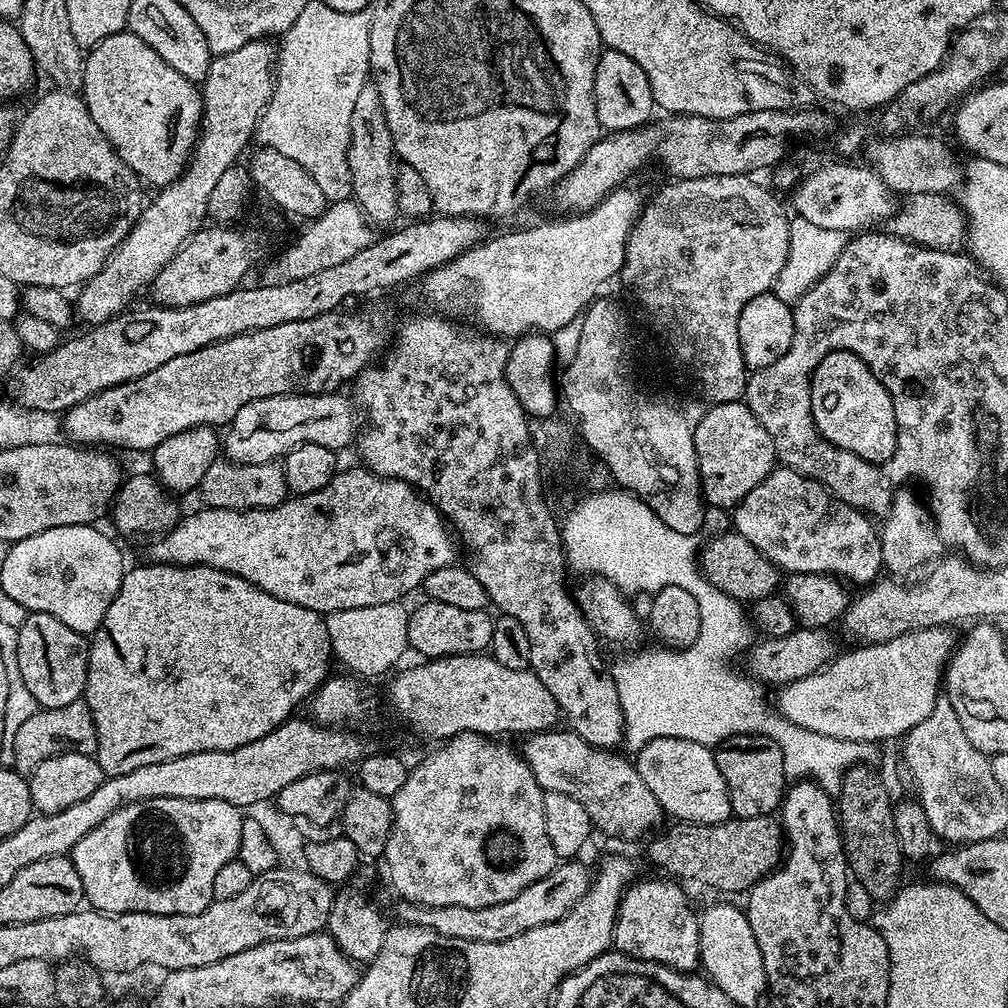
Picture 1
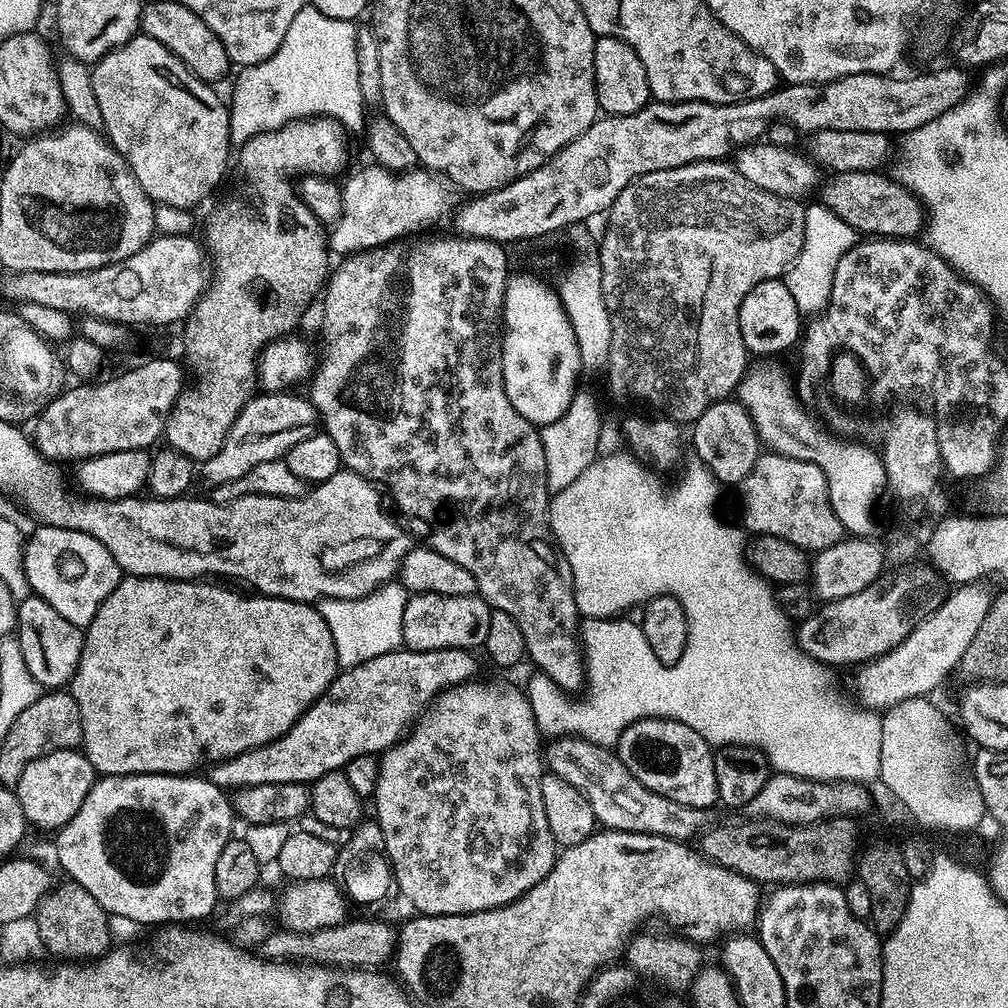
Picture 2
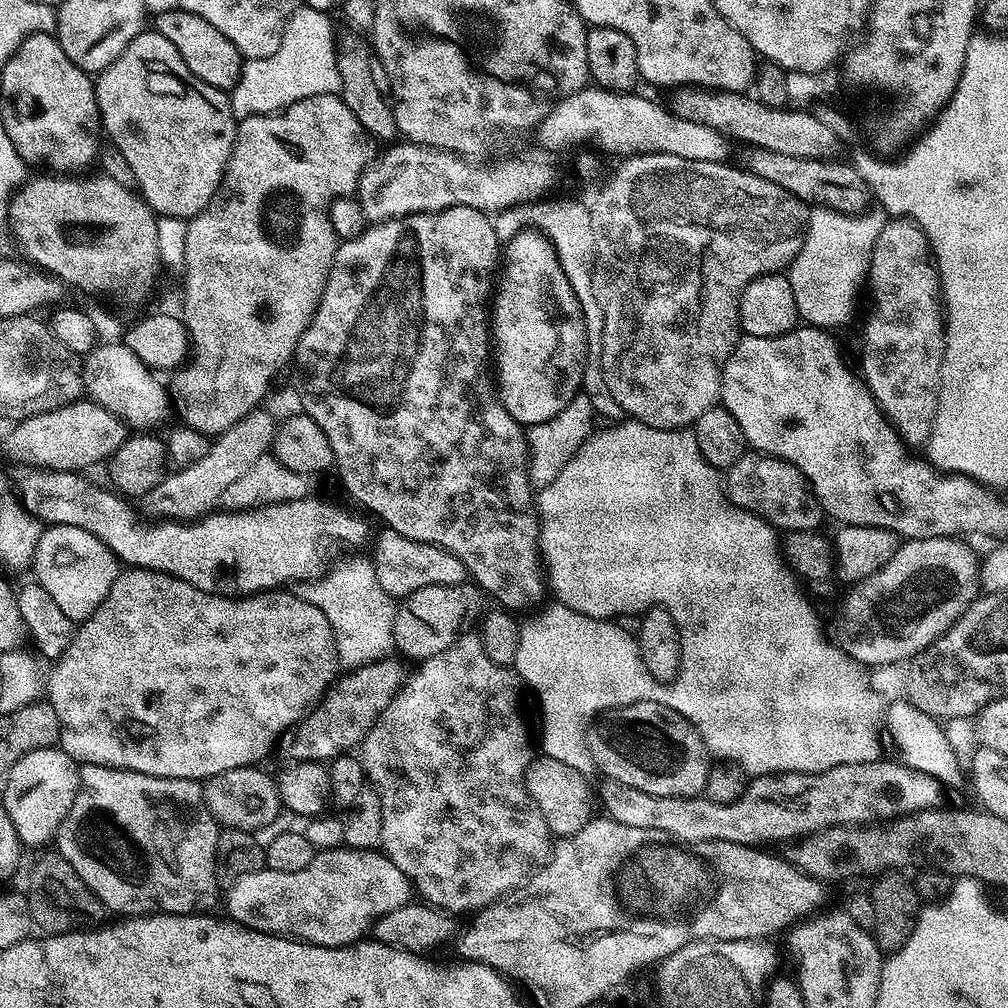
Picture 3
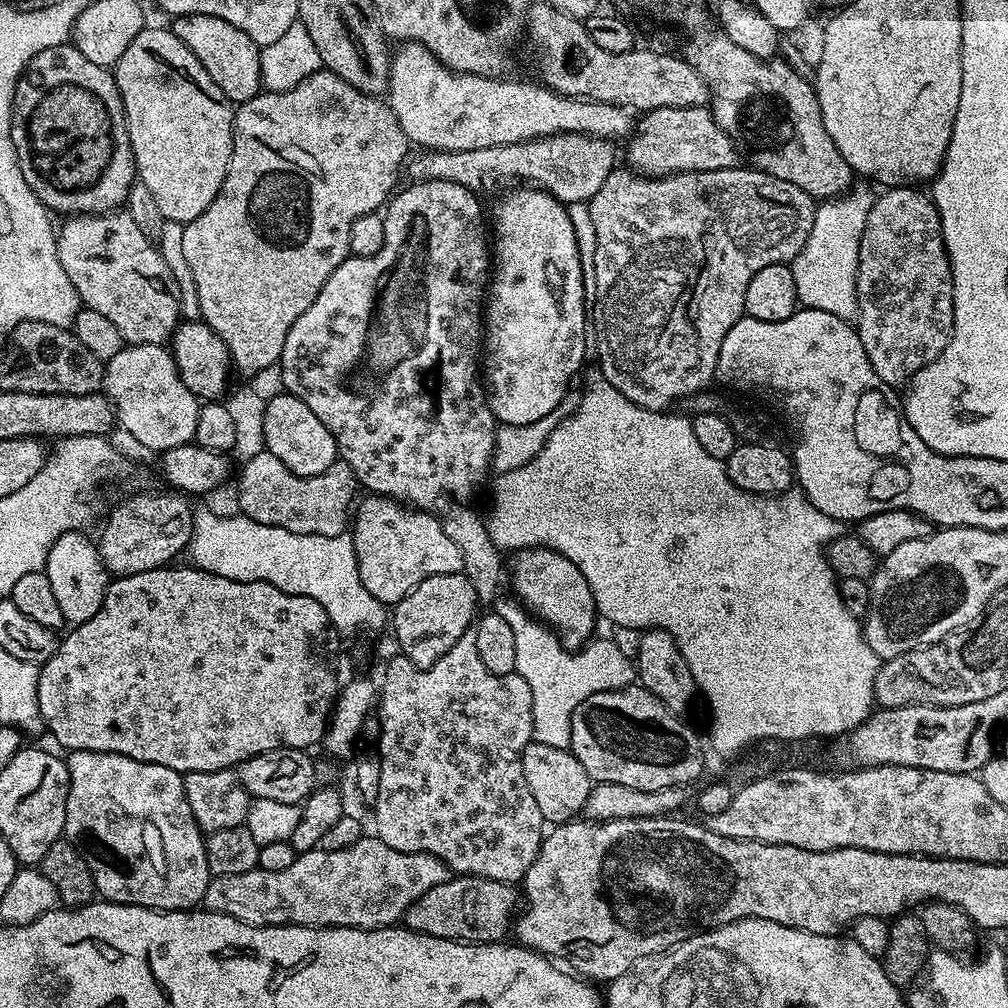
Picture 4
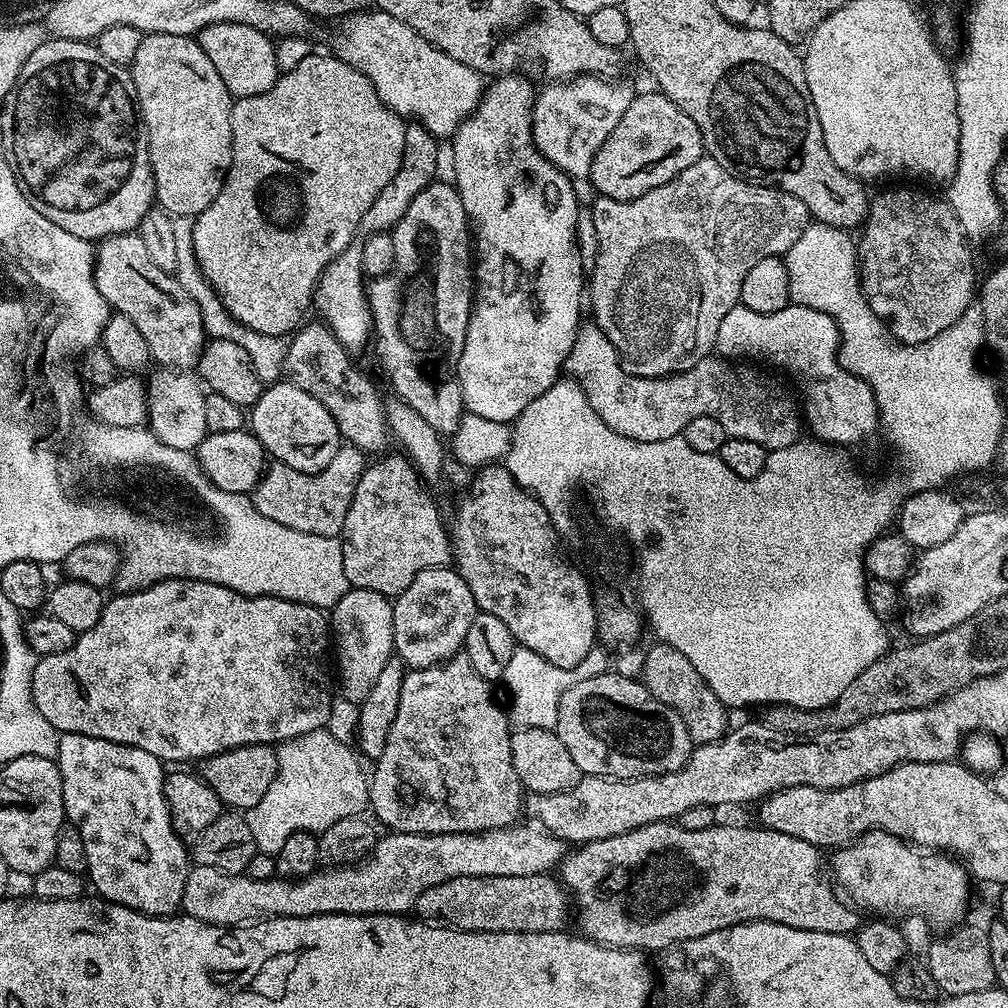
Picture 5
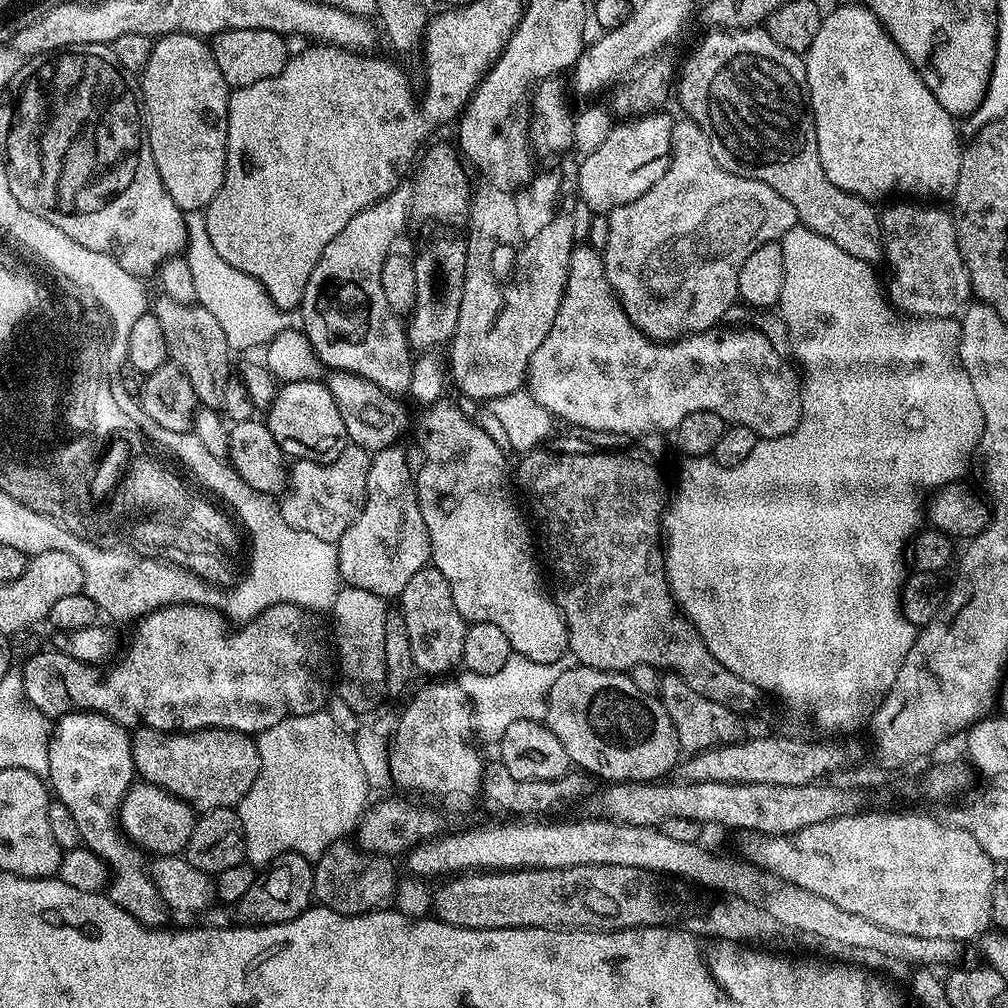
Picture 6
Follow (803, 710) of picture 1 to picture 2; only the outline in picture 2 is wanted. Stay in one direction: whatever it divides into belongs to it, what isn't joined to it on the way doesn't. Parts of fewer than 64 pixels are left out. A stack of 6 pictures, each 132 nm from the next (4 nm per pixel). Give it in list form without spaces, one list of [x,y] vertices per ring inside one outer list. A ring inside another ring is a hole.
[[[973,582],[953,587],[948,597],[912,631],[894,650],[877,660],[869,660],[859,669],[856,688],[860,691],[859,701],[873,710],[887,710],[906,699],[927,697],[943,682],[944,678],[957,669],[966,646],[974,640],[974,634],[986,618],[993,593],[988,593],[984,582]]]

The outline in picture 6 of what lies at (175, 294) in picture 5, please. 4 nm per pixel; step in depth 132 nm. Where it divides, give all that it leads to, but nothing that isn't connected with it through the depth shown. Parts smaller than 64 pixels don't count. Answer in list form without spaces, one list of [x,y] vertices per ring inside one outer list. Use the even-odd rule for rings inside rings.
[[[160,298],[157,304],[155,301],[154,311],[158,322],[162,322],[162,332],[166,334],[171,363],[178,365],[186,378],[190,378],[190,386],[194,386],[197,401],[205,409],[222,409],[222,394],[230,378],[230,349],[226,334],[222,334],[222,326],[218,326],[218,318],[214,318],[210,310],[201,308],[197,303],[179,304],[167,298]]]

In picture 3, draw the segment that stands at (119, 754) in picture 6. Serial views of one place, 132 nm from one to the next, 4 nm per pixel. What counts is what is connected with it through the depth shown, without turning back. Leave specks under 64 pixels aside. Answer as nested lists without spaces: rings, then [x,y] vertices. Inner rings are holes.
[[[86,764],[80,768],[80,789],[78,794],[74,798],[74,806],[70,806],[70,814],[66,814],[66,818],[62,822],[62,826],[56,832],[56,839],[54,841],[55,847],[58,849],[59,853],[64,856],[66,862],[70,862],[70,866],[78,872],[79,878],[85,882],[86,886],[96,895],[97,899],[101,901],[103,907],[107,909],[110,913],[120,912],[121,917],[131,918],[134,916],[147,916],[149,914],[167,914],[170,916],[191,916],[193,914],[204,914],[212,908],[215,904],[218,904],[218,896],[216,900],[216,884],[218,885],[218,877],[216,875],[216,847],[218,846],[218,838],[222,828],[211,816],[210,810],[207,808],[204,801],[204,793],[202,791],[201,785],[194,780],[179,780],[178,778],[158,778],[157,776],[151,776],[150,774],[138,774],[137,772],[127,772],[121,768],[107,768],[106,766],[94,766],[93,764]]]

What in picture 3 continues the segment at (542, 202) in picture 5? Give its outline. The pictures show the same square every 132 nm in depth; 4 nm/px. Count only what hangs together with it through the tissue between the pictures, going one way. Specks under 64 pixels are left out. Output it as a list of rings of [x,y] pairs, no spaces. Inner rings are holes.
[[[517,231],[502,252],[502,267],[490,308],[490,336],[494,341],[494,376],[506,410],[522,426],[554,418],[581,391],[584,378],[584,319],[578,298],[558,262],[558,254],[544,232]]]

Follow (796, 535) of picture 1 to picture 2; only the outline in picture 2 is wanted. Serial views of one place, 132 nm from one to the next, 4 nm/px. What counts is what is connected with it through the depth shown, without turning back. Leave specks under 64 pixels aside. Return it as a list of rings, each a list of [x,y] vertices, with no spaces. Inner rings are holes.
[[[765,451],[746,478],[742,478],[738,492],[740,508],[744,511],[742,524],[749,533],[786,538],[809,554],[826,550],[845,539],[844,526],[830,506],[826,474],[814,462]]]

